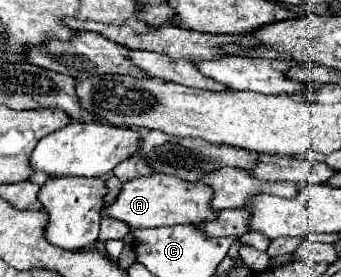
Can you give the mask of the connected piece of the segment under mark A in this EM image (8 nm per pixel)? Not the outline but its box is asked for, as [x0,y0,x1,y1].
[102,174,214,228]

